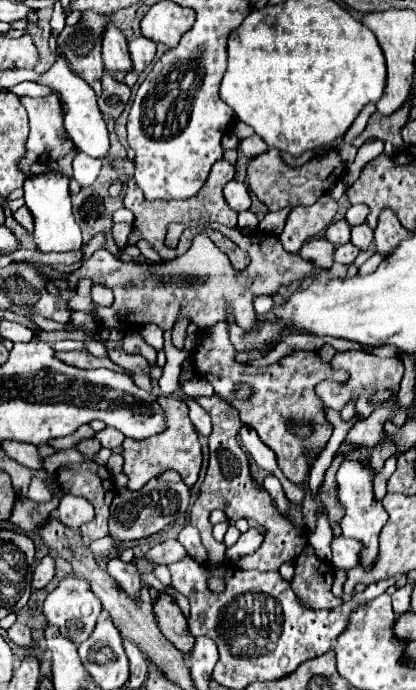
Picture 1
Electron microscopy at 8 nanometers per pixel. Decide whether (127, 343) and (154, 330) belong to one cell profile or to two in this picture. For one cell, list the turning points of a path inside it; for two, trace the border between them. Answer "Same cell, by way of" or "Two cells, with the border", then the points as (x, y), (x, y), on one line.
Two cells, with the border (139, 329), (140, 333), (142, 334), (142, 337), (144, 337), (144, 339), (149, 344), (152, 344), (157, 352)

